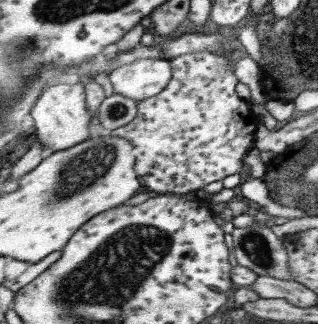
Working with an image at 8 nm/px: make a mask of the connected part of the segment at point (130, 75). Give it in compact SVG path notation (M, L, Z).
M147 58L119 65L110 74L115 94L137 101L159 95L173 79L173 66L165 58Z

